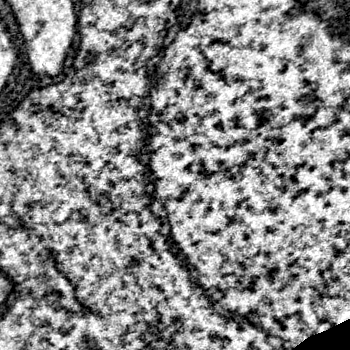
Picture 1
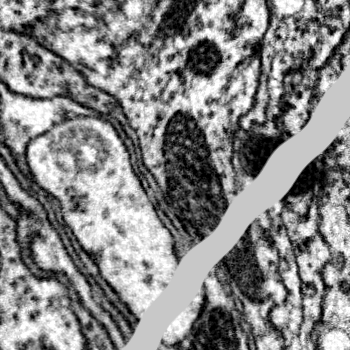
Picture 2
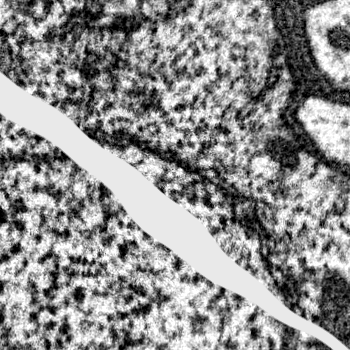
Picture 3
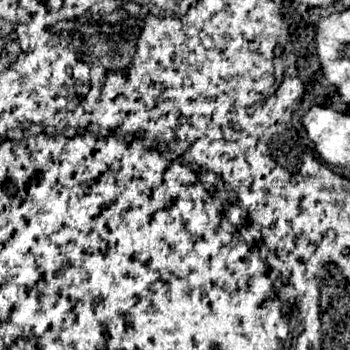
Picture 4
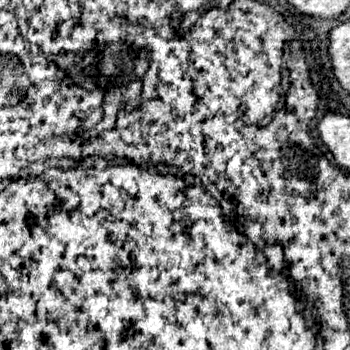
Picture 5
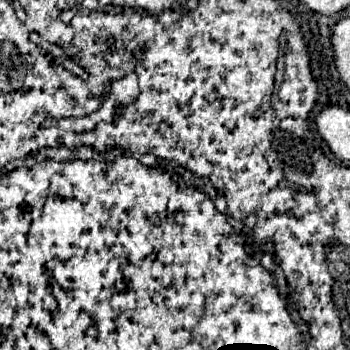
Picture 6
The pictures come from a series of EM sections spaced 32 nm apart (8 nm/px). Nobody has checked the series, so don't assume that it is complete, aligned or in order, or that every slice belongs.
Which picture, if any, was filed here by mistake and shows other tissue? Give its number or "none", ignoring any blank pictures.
2

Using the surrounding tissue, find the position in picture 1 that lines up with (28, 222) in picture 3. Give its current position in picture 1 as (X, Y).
(259, 243)

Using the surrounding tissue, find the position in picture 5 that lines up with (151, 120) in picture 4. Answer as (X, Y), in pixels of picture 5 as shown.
(165, 142)

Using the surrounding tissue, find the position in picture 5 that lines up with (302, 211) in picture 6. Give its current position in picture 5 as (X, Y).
(308, 219)

